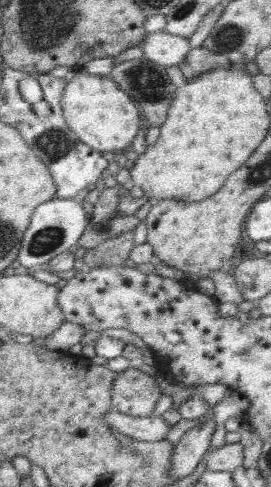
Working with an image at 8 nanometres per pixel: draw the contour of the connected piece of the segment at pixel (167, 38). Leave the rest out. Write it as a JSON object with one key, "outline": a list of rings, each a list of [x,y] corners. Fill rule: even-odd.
{"outline":[[[164,32],[151,33],[143,43],[144,56],[162,66],[181,65],[193,52],[189,38]]]}

